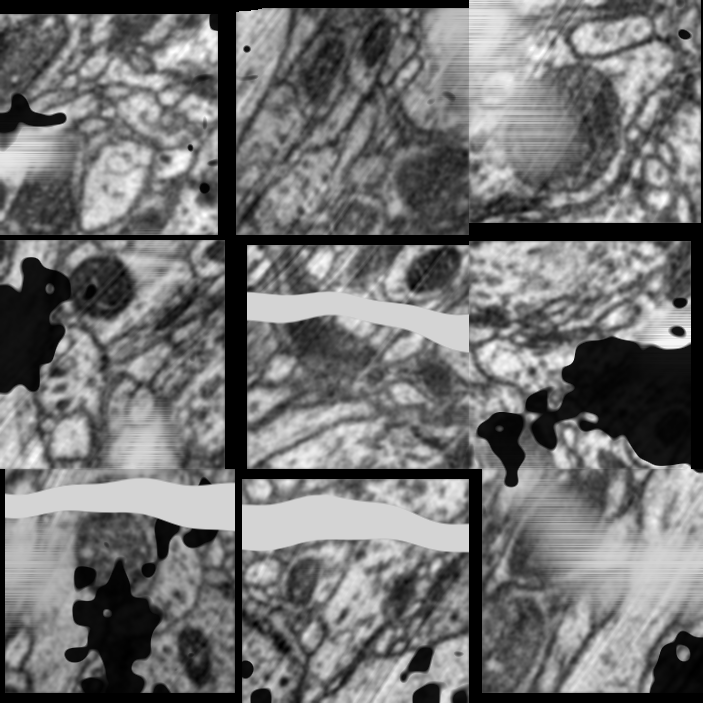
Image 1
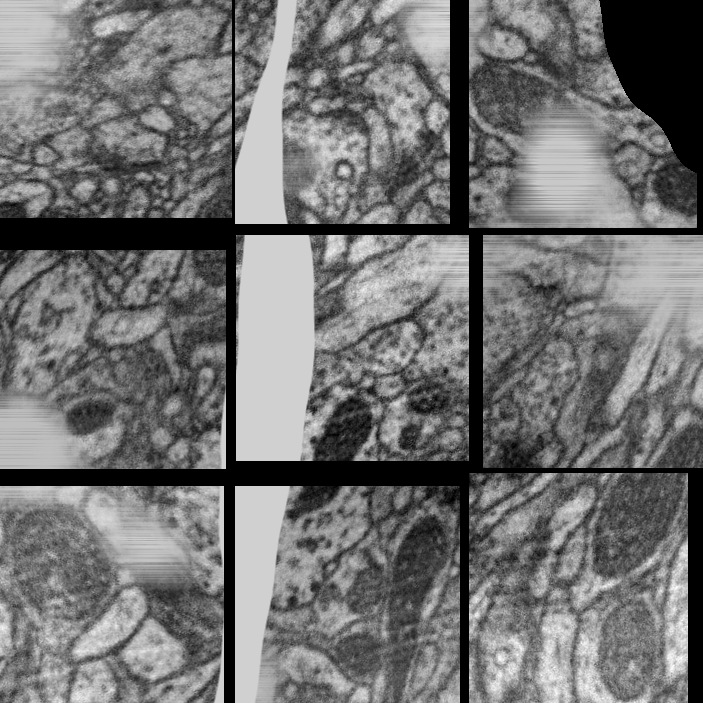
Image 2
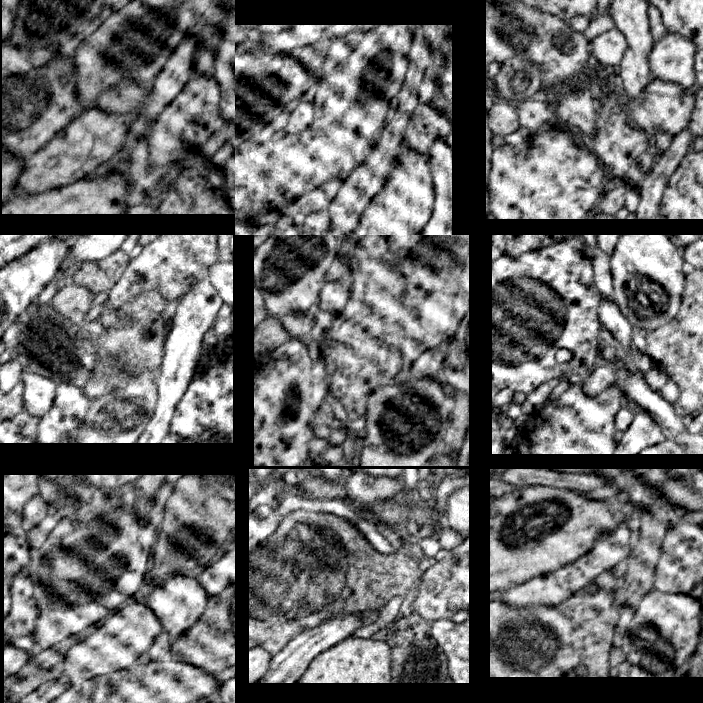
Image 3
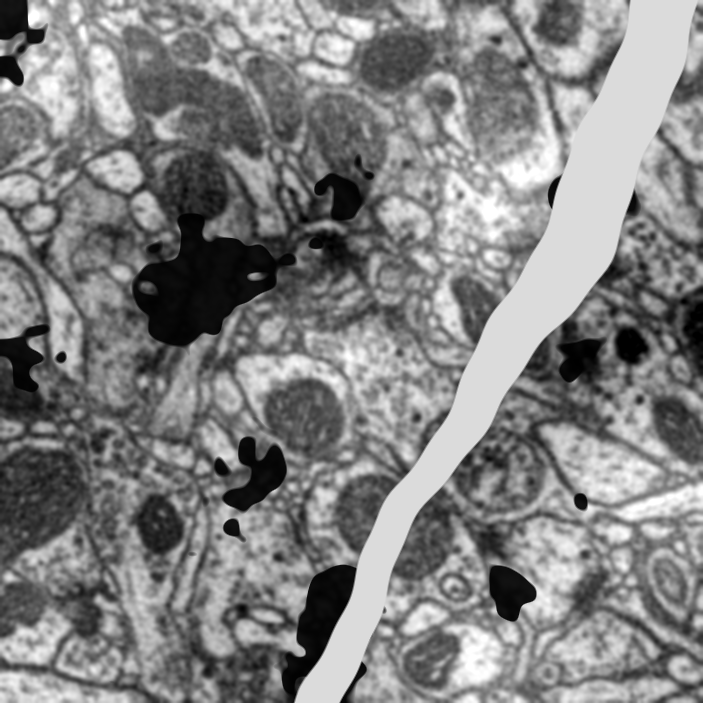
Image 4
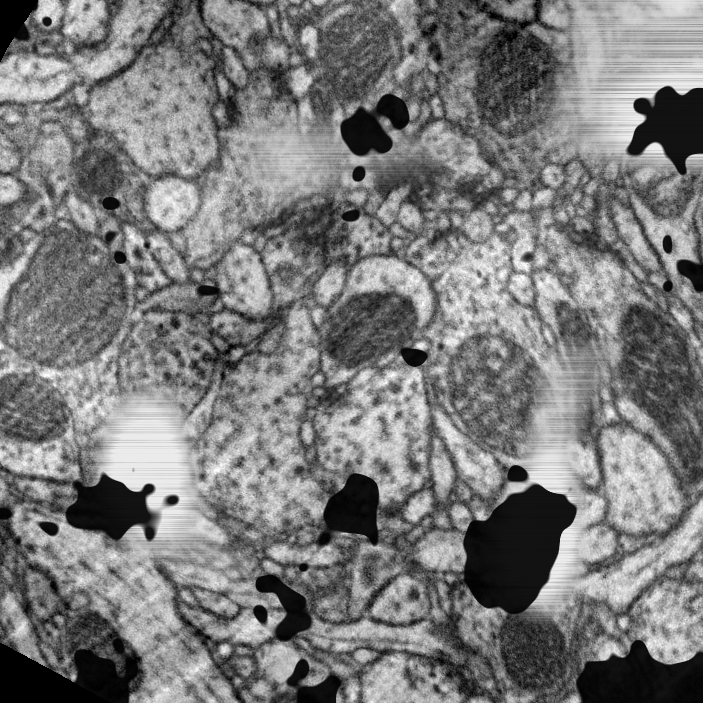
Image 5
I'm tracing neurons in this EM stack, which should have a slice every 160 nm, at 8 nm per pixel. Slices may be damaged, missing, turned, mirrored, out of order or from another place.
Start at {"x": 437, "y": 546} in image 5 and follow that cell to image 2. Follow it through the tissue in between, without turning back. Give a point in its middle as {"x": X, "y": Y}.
{"x": 212, "y": 86}

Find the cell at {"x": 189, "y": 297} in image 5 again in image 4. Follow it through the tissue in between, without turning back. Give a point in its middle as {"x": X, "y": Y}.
{"x": 200, "y": 190}

